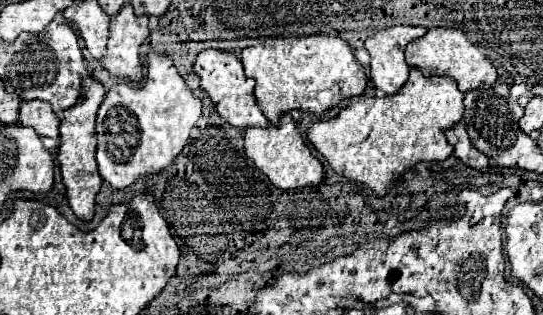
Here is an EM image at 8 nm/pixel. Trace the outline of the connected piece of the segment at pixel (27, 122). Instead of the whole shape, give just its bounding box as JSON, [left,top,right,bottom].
[19,101,59,141]

